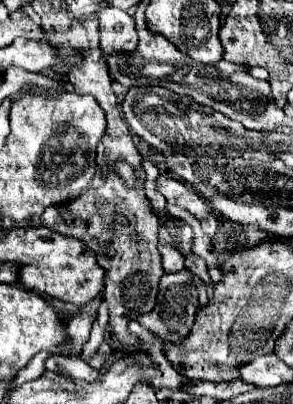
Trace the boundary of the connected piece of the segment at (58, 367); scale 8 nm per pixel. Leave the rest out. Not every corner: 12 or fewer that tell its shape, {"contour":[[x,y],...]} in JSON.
{"contour":[[50,356],[46,370],[84,382],[98,378],[98,370],[78,356]]}

